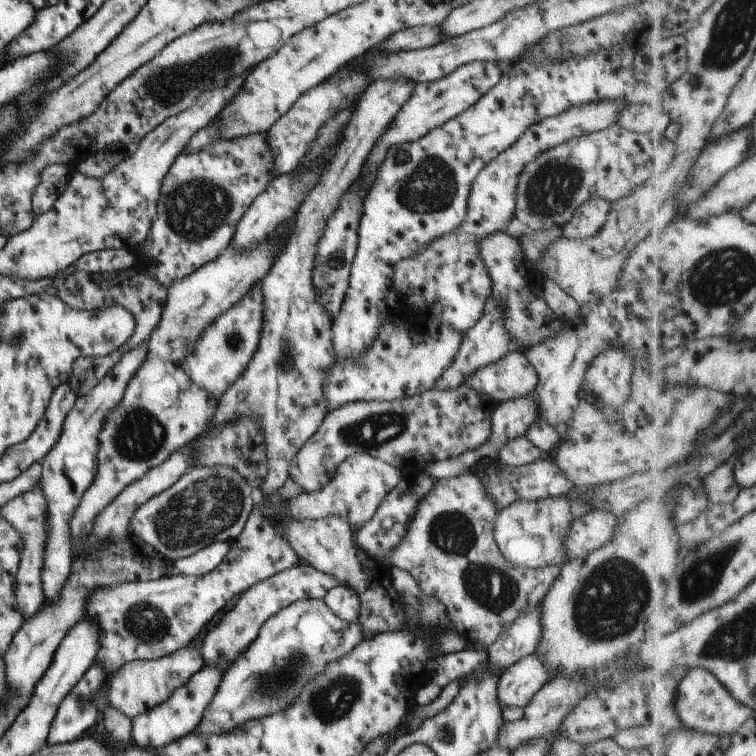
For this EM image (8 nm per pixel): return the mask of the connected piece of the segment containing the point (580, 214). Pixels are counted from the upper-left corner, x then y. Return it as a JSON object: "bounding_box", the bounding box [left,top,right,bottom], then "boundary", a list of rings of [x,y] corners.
{"bounding_box":[560,198,610,239],"boundary":[[[591,198],[579,205],[572,217],[561,227],[560,236],[566,239],[592,237],[606,221],[610,203]]]}

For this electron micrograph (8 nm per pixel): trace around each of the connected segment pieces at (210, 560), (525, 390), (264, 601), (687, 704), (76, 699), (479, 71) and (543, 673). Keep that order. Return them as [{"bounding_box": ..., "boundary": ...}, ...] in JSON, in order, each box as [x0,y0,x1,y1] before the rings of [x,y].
[{"bounding_box":[171,541,232,576],"boundary":[[[231,541],[212,542],[209,546],[171,562],[173,564],[173,573],[182,575],[202,576],[206,572],[213,570],[232,548]]]},{"bounding_box":[463,351,538,403],"boundary":[[[513,351],[484,366],[463,380],[463,384],[495,403],[531,395],[538,378],[525,351]]]},{"bounding_box":[201,564,336,671],"boundary":[[[299,564],[282,570],[273,576],[251,585],[240,593],[227,607],[229,610],[221,616],[221,620],[209,630],[201,644],[201,660],[203,664],[213,665],[223,671],[229,664],[255,640],[259,626],[273,614],[277,614],[284,606],[303,599],[322,599],[324,594],[336,585],[331,575],[315,570],[311,565]]]},{"bounding_box":[675,667,753,736],"boundary":[[[703,667],[690,668],[680,680],[676,692],[675,712],[679,714],[681,722],[689,728],[716,735],[732,736],[753,717],[753,708],[739,702],[716,674]]]},{"bounding_box":[45,664,104,745],"boundary":[[[92,664],[79,679],[79,682],[65,695],[59,703],[51,721],[45,745],[70,743],[79,739],[101,718],[92,703],[92,694],[103,685],[104,670],[100,664]]]},{"bounding_box":[358,61,501,195],"boundary":[[[471,61],[452,70],[449,74],[431,82],[417,83],[410,94],[410,97],[402,104],[402,107],[395,113],[392,121],[386,129],[376,138],[369,154],[362,165],[362,177],[358,182],[358,188],[365,195],[374,183],[378,175],[378,168],[384,161],[389,147],[416,141],[429,130],[443,124],[446,120],[457,116],[460,112],[467,110],[479,97],[495,86],[500,79],[501,72],[495,61]]]},{"bounding_box":[496,652,548,708],"boundary":[[[534,652],[524,656],[506,668],[496,682],[499,708],[521,706],[533,698],[533,694],[547,682],[548,670]]]}]

